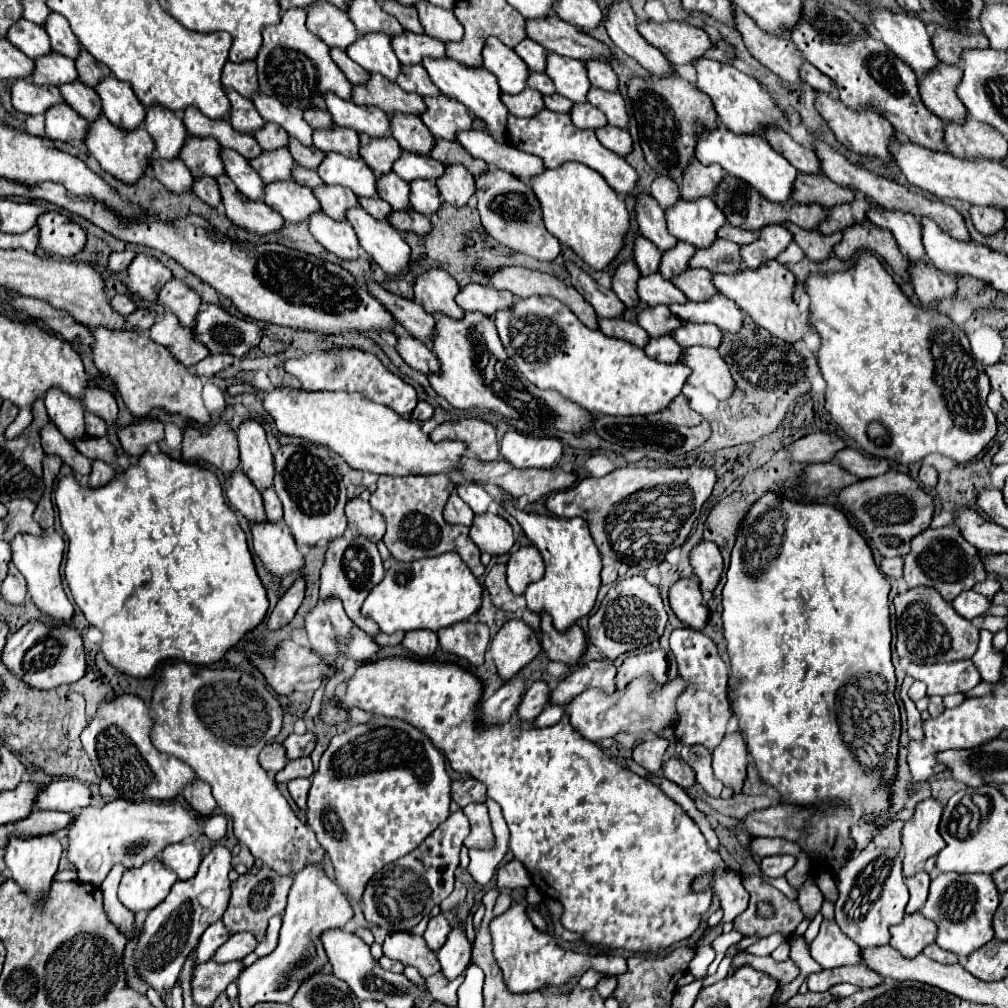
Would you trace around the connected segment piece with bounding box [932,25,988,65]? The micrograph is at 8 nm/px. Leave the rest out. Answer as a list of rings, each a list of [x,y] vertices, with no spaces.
[[[936,25],[932,33],[934,41],[934,53],[938,53],[938,59],[948,65],[958,65],[960,63],[960,53],[964,49],[976,49],[976,47],[988,47],[988,39],[978,33],[960,33],[954,29],[946,29]]]

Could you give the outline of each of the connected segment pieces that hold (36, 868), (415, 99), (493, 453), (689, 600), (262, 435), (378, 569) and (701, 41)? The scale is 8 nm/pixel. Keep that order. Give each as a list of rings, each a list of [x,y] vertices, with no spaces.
[[[12,835],[6,843],[6,853],[4,853],[4,863],[12,873],[12,879],[26,891],[28,897],[34,901],[44,901],[46,891],[52,885],[52,879],[58,871],[58,861],[62,855],[62,845],[54,835],[42,835],[42,837],[18,837]]]
[[[370,75],[368,85],[352,87],[352,101],[358,105],[376,105],[384,113],[414,113],[426,111],[426,105],[418,93],[406,93],[398,83],[390,83],[384,77]]]
[[[462,419],[462,421],[442,423],[438,429],[430,433],[430,439],[432,441],[438,441],[438,439],[466,441],[468,449],[476,453],[480,461],[494,461],[500,453],[494,425],[482,419]]]
[[[696,577],[678,579],[670,587],[668,597],[670,597],[672,611],[684,625],[688,625],[692,629],[704,629],[704,625],[708,621],[708,607],[702,599],[700,583]]]
[[[254,419],[242,421],[238,427],[238,441],[242,471],[252,479],[258,491],[264,491],[274,479],[274,461],[264,427]]]
[[[346,531],[342,537],[330,541],[330,547],[324,555],[322,579],[320,579],[320,599],[332,597],[332,595],[340,597],[344,603],[346,615],[352,619],[352,623],[360,627],[362,631],[366,631],[370,637],[374,637],[380,629],[376,621],[370,621],[360,613],[360,607],[366,595],[372,591],[372,587],[378,581],[382,581],[382,577],[384,577],[384,567],[382,567],[382,559],[376,549],[376,543],[372,543],[368,537],[354,537],[350,531]]]
[[[642,21],[638,23],[638,31],[650,45],[660,49],[672,65],[694,63],[714,45],[704,29],[682,21]]]

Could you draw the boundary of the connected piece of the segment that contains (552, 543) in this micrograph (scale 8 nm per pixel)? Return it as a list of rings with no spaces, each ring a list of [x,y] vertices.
[[[514,499],[502,501],[502,507],[522,525],[524,533],[534,543],[534,547],[538,547],[546,563],[544,577],[526,587],[524,597],[526,597],[528,609],[536,613],[542,613],[542,611],[550,613],[554,619],[554,627],[558,631],[566,631],[572,623],[576,623],[580,617],[592,611],[598,589],[600,589],[602,557],[590,535],[586,521],[582,521],[582,517],[560,519],[556,515],[528,513],[528,511],[518,509]]]

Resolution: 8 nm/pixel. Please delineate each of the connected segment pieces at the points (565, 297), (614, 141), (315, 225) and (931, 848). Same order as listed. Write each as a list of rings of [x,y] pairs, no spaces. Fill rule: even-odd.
[[[500,267],[492,273],[492,285],[496,289],[506,289],[514,293],[516,297],[530,297],[530,295],[550,295],[558,297],[564,305],[568,305],[578,319],[584,321],[590,329],[598,329],[598,317],[588,301],[568,283],[562,279],[550,275],[550,273],[540,273],[526,267]]]
[[[606,125],[602,129],[596,129],[596,137],[606,149],[610,149],[622,157],[632,151],[632,139],[630,139],[630,133],[626,129]]]
[[[312,213],[308,219],[310,233],[326,247],[326,251],[338,255],[340,259],[358,259],[358,237],[348,221],[332,221],[326,213]]]
[[[934,797],[924,799],[916,805],[916,811],[902,829],[904,845],[904,875],[910,877],[922,869],[922,863],[938,855],[944,847],[944,839],[938,833],[938,823],[942,817],[942,803]]]

